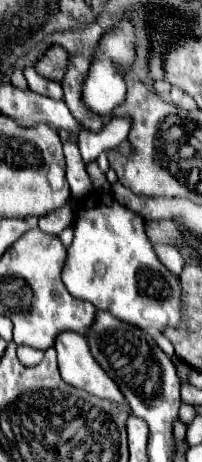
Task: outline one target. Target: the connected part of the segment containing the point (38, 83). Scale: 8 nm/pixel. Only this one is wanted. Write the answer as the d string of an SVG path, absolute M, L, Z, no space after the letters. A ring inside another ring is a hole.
M24 68L22 70L24 72L24 78L26 78L26 82L28 82L28 88L32 88L34 92L40 92L40 94L44 94L44 96L52 96L52 98L64 98L62 96L62 86L60 86L60 82L52 82L52 80L48 80L48 78L42 78L42 76L38 76L36 72L34 72L34 68ZM50 82L52 82L52 90L48 90L48 86L50 86ZM58 90L58 92L56 92Z

